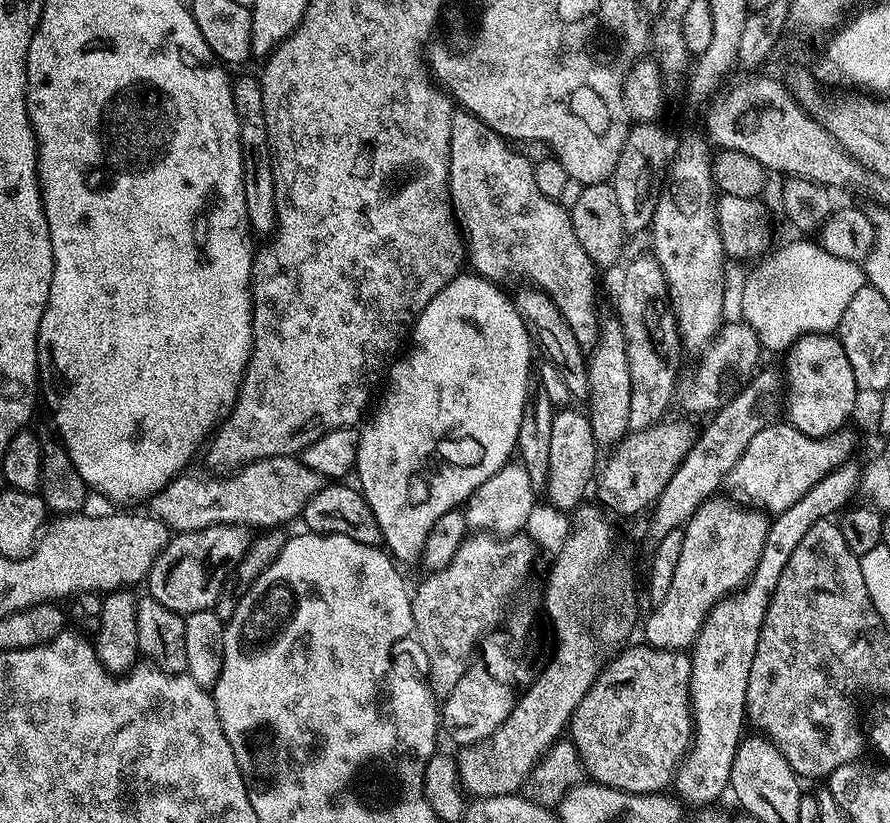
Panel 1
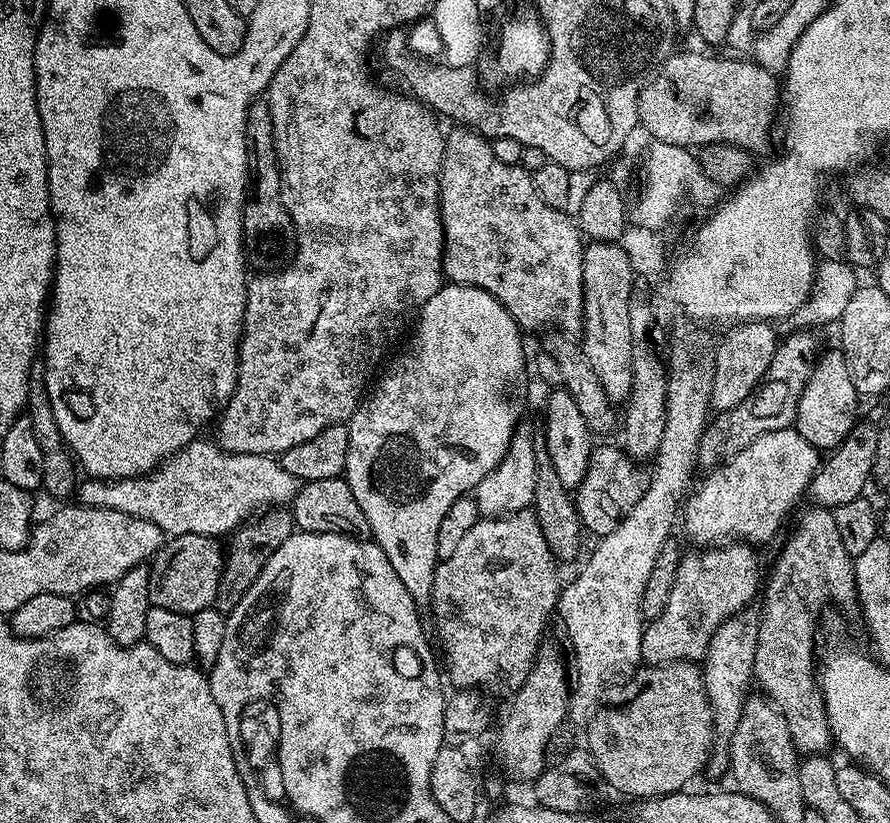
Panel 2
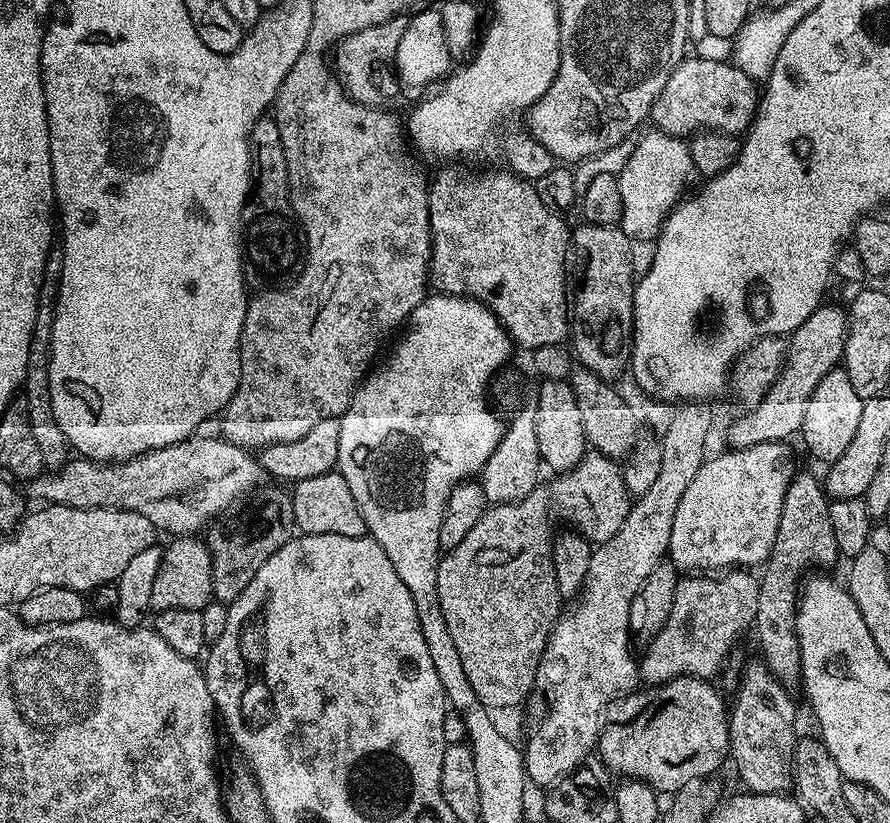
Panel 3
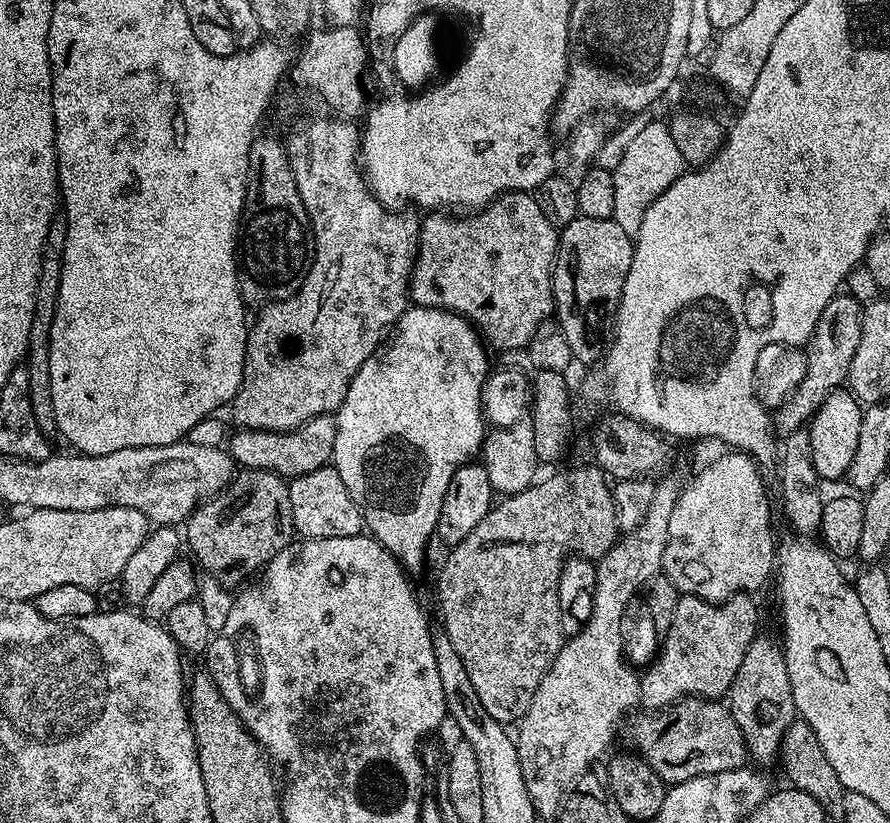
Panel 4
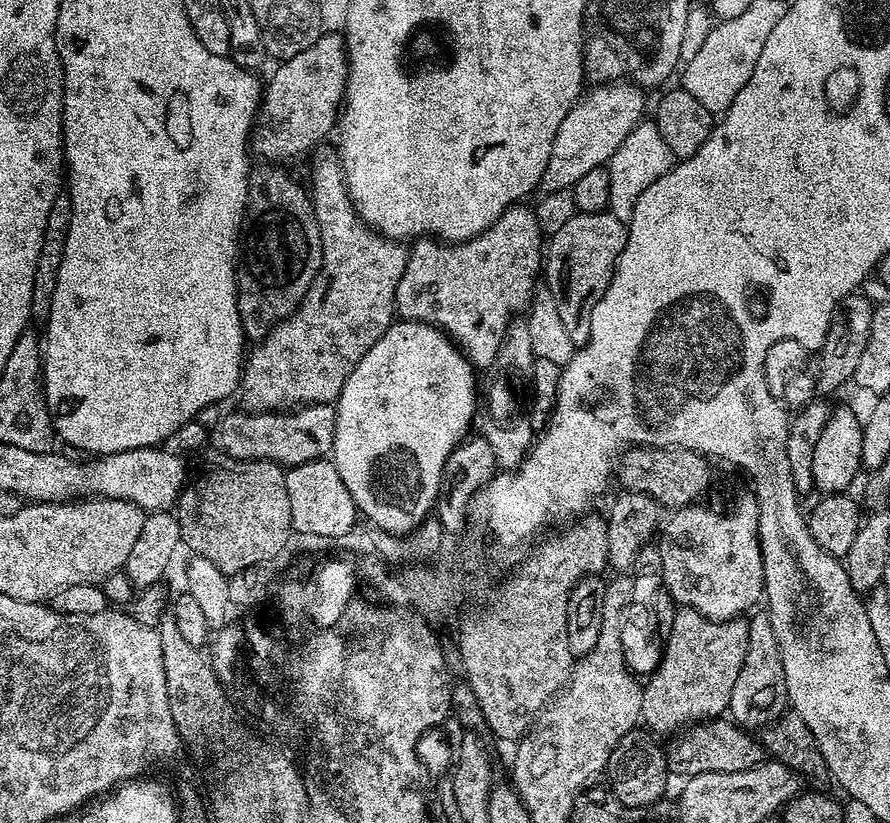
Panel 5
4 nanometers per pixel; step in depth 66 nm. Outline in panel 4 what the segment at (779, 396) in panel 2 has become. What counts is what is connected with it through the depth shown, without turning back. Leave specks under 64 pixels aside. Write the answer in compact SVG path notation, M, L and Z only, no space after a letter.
M838 294L826 310L822 310L818 326L806 345L807 375L793 389L791 397L774 412L774 428L781 437L805 427L830 393L847 381L854 350L858 350L858 338L862 338L861 311L862 304L849 294Z

